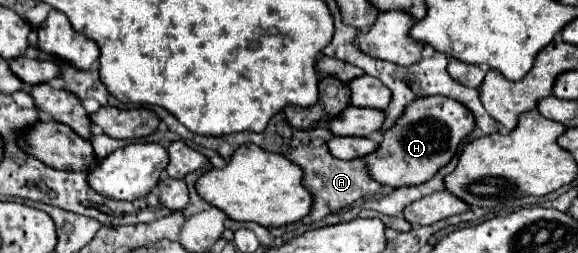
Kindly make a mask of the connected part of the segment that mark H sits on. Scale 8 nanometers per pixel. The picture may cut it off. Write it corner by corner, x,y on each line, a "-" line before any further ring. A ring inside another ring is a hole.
440,96
418,98
404,110
400,120
388,132
384,132
380,148
366,156
370,176
392,188
422,184
452,160
458,144
470,132
472,114
468,114
460,102
452,102
450,98

